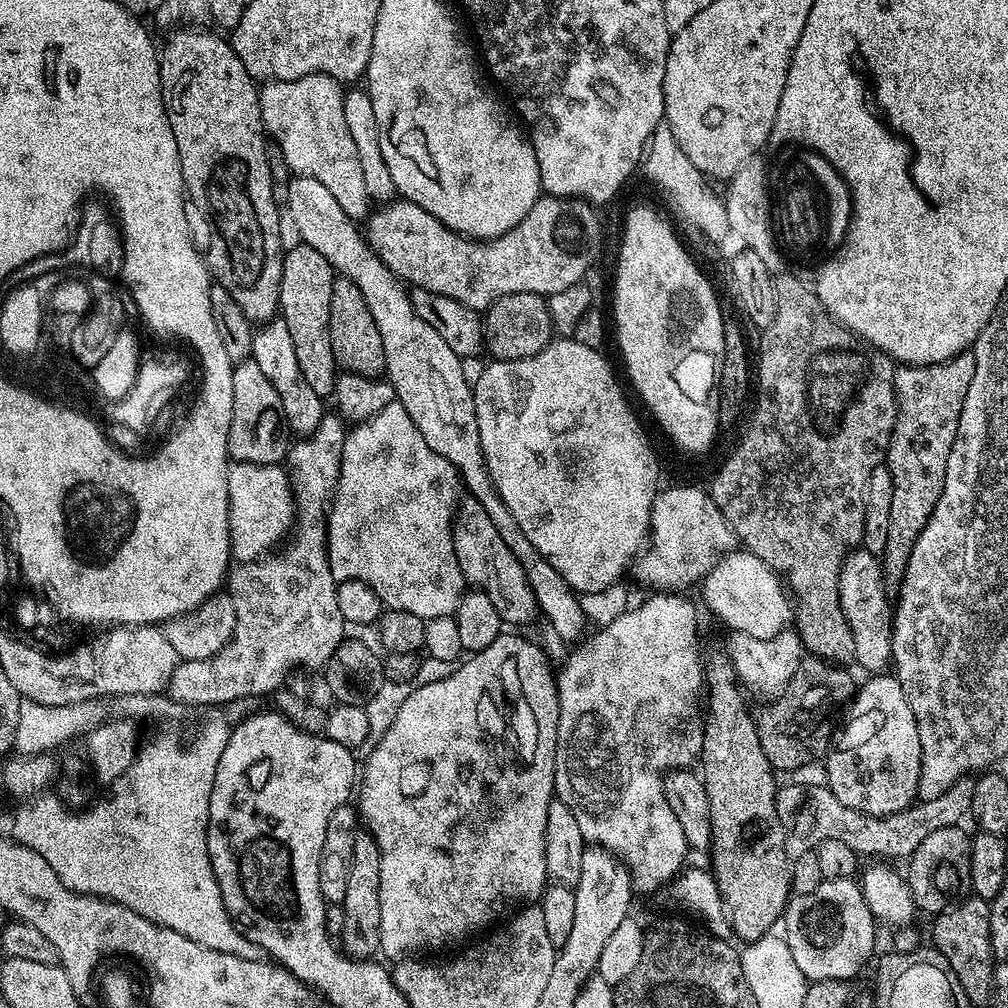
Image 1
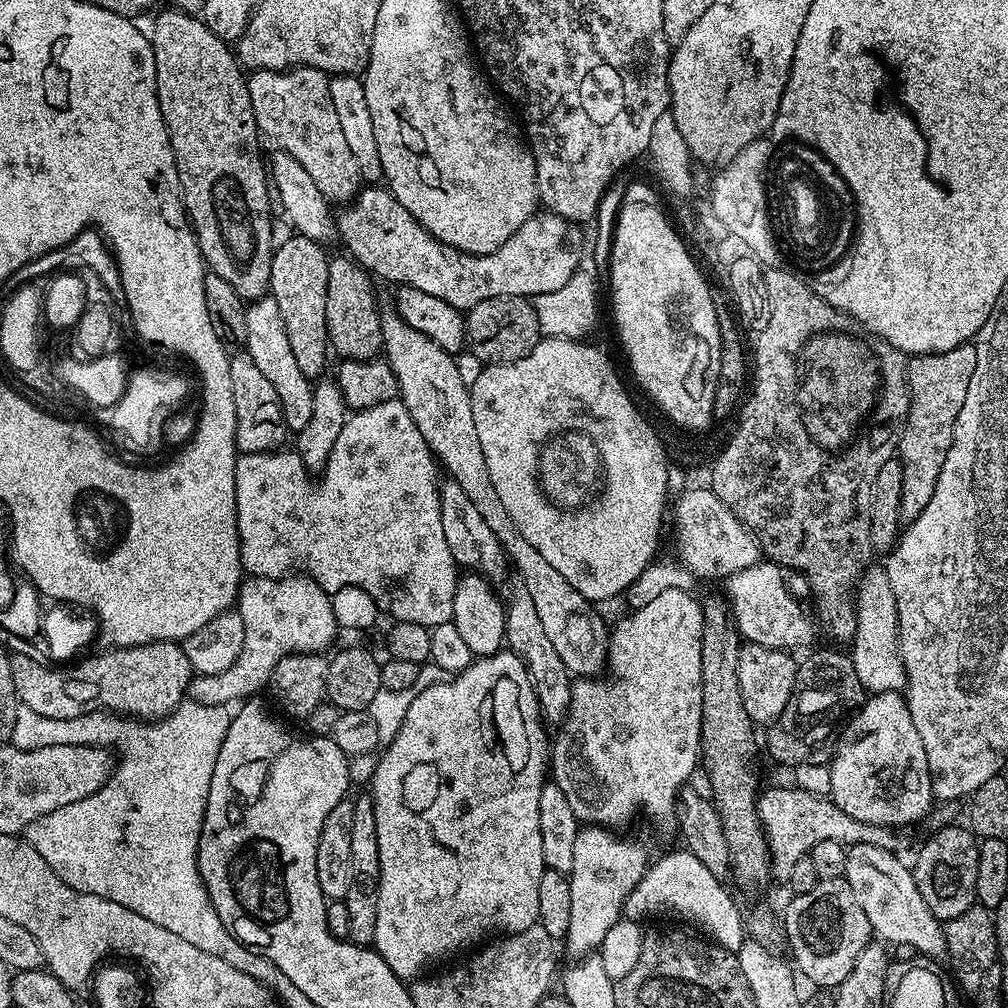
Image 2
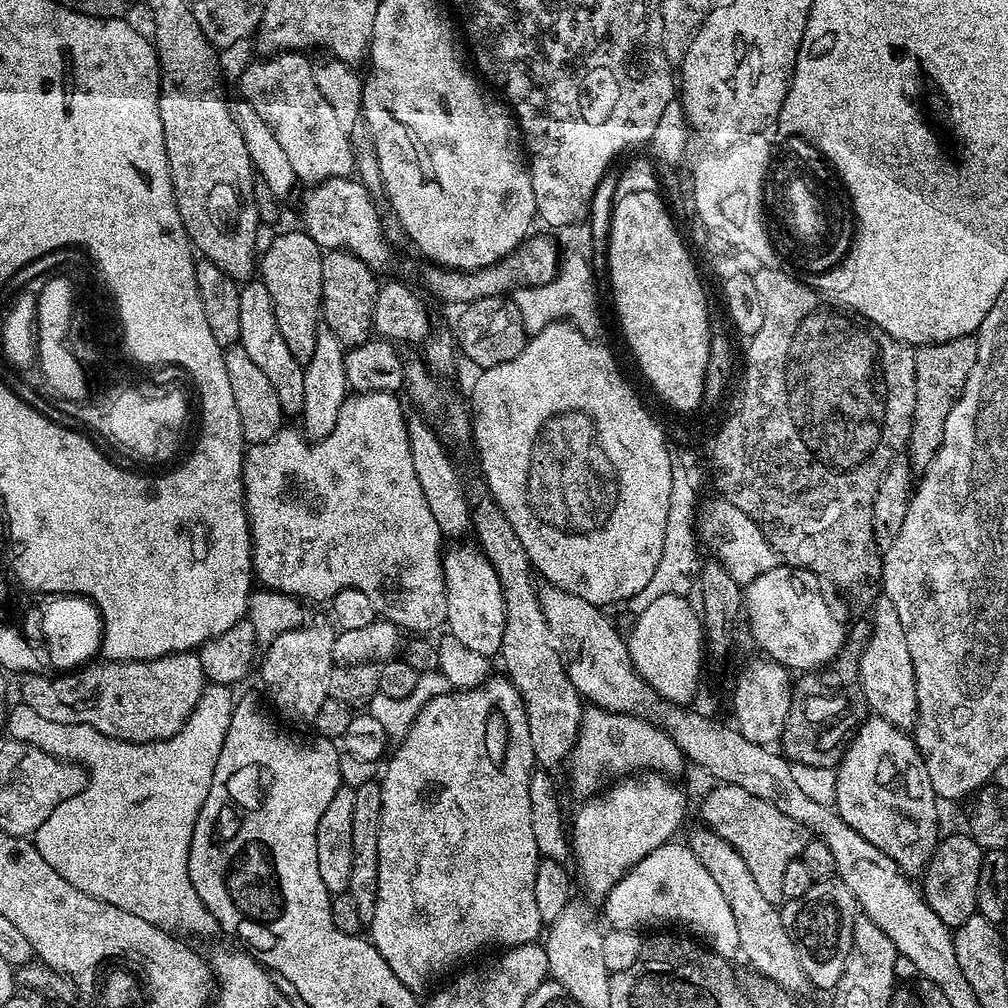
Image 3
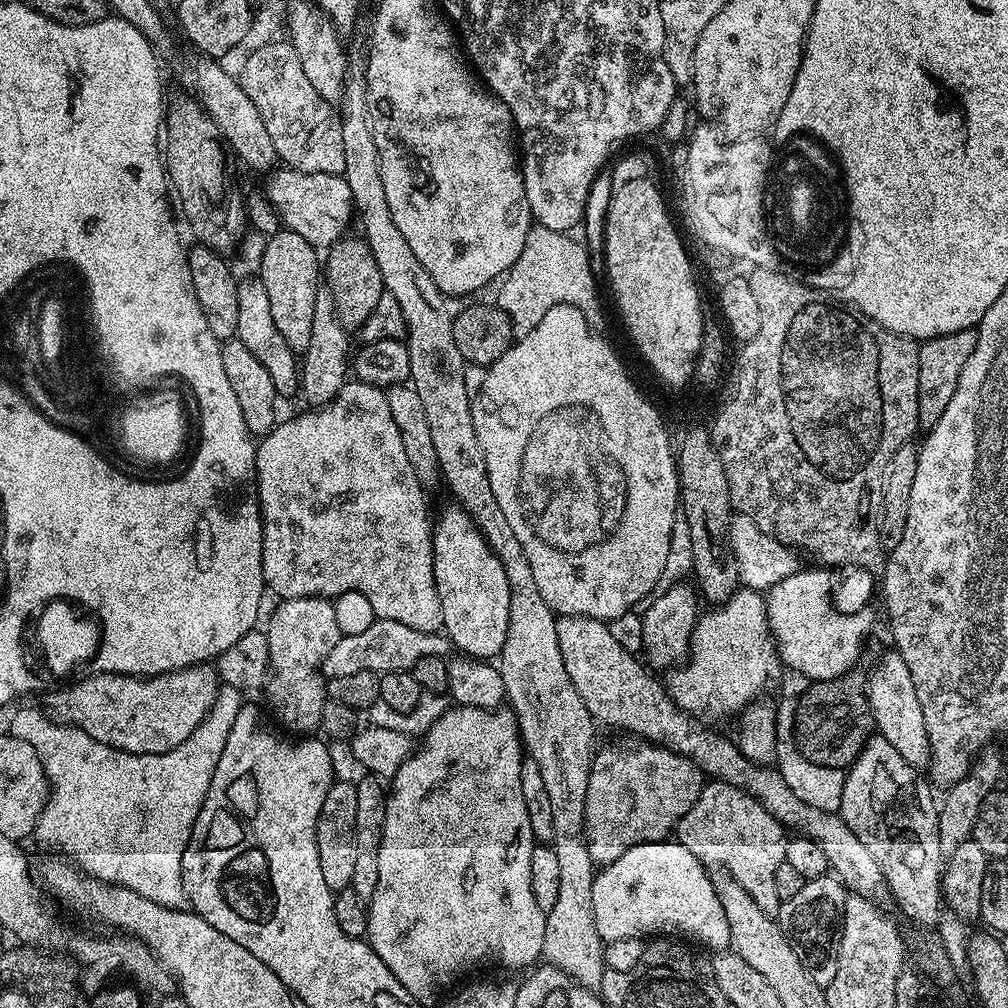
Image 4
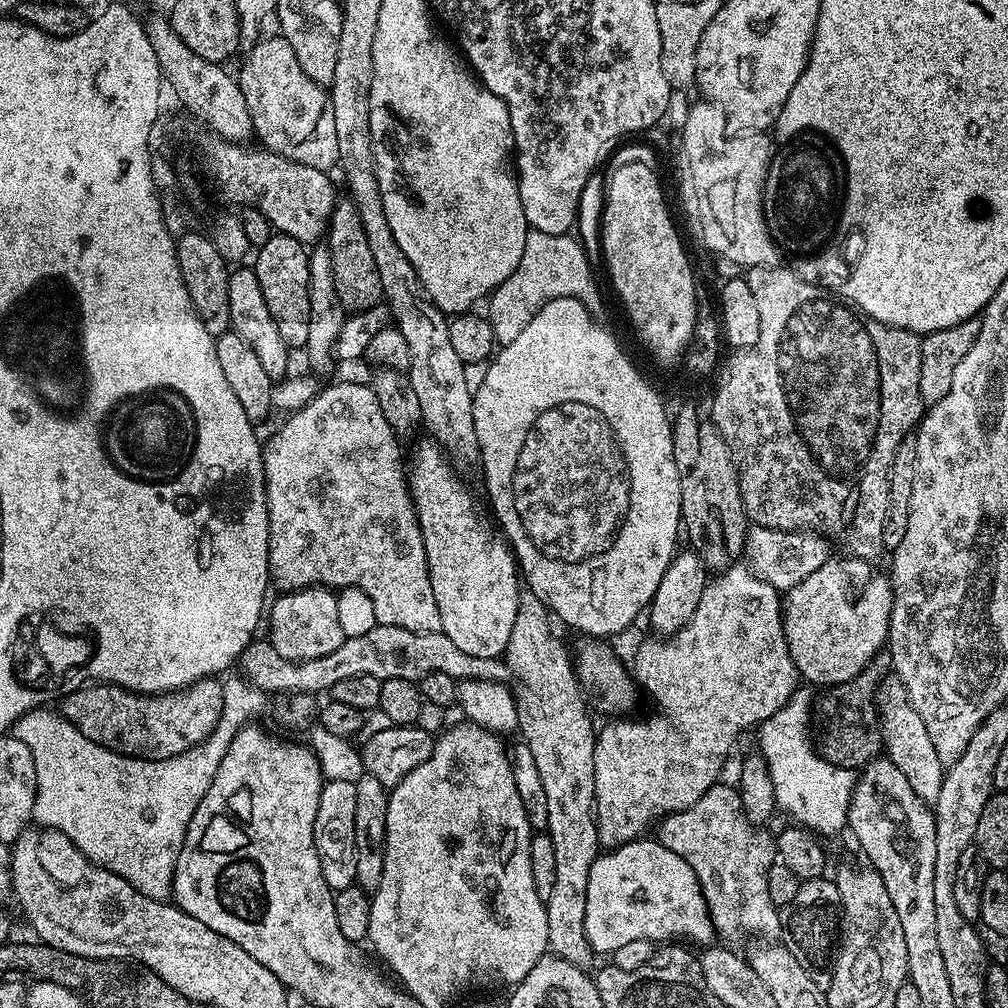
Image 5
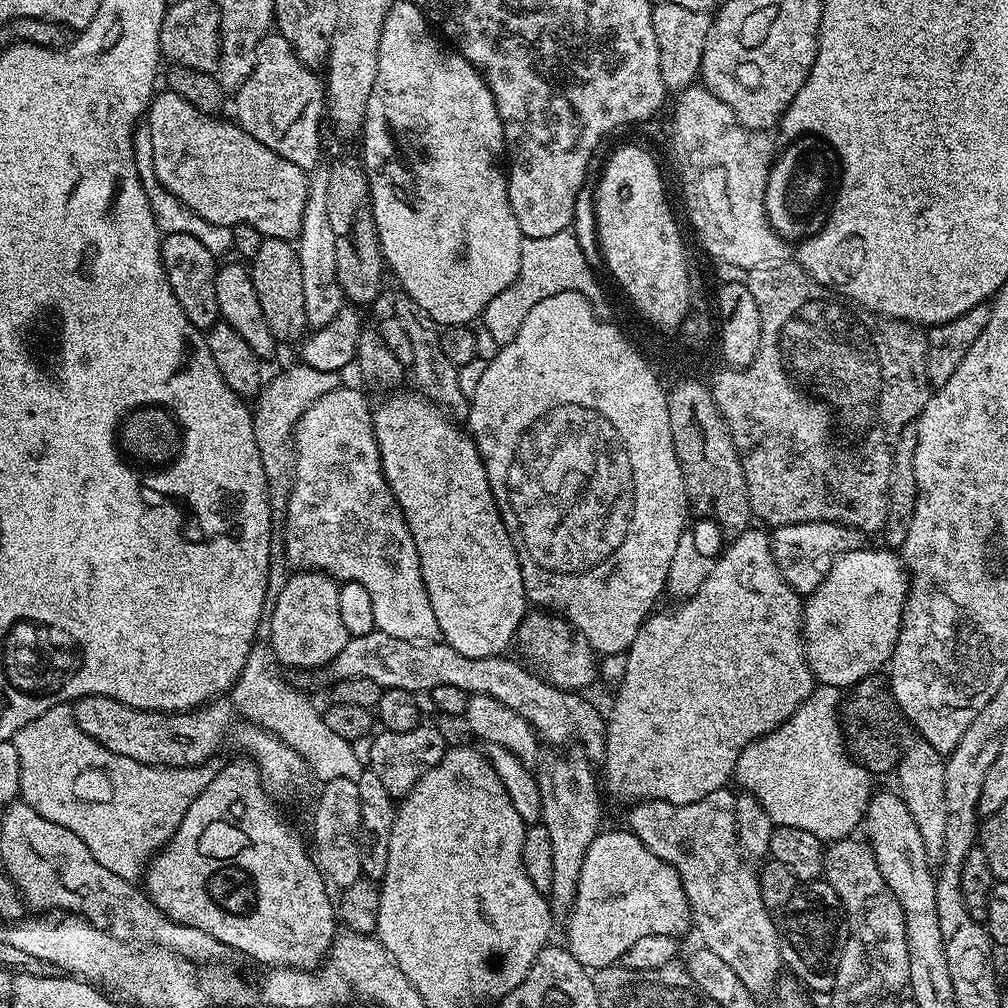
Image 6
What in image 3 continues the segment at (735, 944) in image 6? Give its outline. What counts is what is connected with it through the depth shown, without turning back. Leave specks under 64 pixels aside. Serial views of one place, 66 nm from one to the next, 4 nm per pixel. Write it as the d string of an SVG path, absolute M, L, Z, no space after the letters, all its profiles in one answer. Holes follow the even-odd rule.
M717 783L712 787L716 788L710 789L708 797L700 804L703 827L718 833L744 859L750 874L754 876L754 882L758 882L758 890L762 890L762 894L770 898L772 904L779 905L784 900L783 871L804 851L804 825L782 814L778 806L762 798L754 798L746 790L742 790L742 786Z

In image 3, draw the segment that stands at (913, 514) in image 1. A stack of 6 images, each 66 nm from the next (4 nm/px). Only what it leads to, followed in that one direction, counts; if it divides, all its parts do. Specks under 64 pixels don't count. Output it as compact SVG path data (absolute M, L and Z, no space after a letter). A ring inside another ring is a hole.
M976 336L954 338L950 342L921 344L915 349L914 358L914 414L912 415L912 433L908 439L906 455L912 461L913 469L923 470L930 466L938 446L942 446L942 434L946 418L954 402L962 394L970 370L978 358Z

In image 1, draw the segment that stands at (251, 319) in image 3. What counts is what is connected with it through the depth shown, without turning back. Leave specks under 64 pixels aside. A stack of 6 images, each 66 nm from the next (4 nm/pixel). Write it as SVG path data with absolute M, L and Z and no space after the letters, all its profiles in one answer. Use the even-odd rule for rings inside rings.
M273 318L261 323L252 334L252 354L250 359L258 362L262 374L278 390L278 398L282 398L284 420L289 429L297 437L303 438L318 430L318 422L326 415L325 397L314 394L314 390L302 378L302 369L298 366L298 358L294 355L294 342L290 338L290 330L282 318Z

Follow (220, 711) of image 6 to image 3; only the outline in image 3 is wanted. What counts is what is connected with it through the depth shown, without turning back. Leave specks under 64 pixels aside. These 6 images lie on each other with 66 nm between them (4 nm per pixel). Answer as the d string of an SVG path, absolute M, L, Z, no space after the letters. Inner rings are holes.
M195 651L171 652L157 660L104 660L67 674L28 674L23 679L19 699L41 718L82 724L135 744L178 734L206 687L202 662Z

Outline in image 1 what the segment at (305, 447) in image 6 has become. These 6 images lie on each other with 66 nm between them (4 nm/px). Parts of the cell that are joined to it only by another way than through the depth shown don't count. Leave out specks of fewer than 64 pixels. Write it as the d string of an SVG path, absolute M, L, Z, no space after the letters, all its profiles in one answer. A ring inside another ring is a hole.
M399 400L382 406L382 410L378 414L374 414L374 418L355 425L344 438L340 477L336 483L336 490L328 510L330 574L338 582L341 580L366 582L366 586L370 586L370 590L374 590L374 594L378 594L378 598L384 603L385 609L414 614L425 622L434 618L453 615L466 591L466 581L458 566L458 558L454 554L454 538L452 537L452 525L458 515L458 505L461 500L462 485L458 470L453 464L448 464L446 458L442 458L442 454L434 454L434 450L430 450L430 446L426 446L426 438L422 438L422 434L418 434L418 426L414 426L410 414L406 414L406 406L402 406ZM236 462L229 467L228 521L233 561L249 564L269 555L293 531L295 515L292 481L280 464Z

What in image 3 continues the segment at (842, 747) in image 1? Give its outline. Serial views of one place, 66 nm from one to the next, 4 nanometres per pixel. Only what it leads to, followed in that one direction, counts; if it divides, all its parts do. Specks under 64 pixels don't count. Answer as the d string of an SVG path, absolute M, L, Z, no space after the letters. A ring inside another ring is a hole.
M869 715L856 729L856 735L848 744L835 774L834 807L846 822L846 826L858 830L858 834L862 834L866 842L878 846L878 850L882 850L882 854L893 860L905 876L919 877L930 862L942 831L940 832L940 812L936 809L938 797L934 786L930 786L930 774L926 770L924 756L917 748L915 739L905 729L896 728L878 715Z

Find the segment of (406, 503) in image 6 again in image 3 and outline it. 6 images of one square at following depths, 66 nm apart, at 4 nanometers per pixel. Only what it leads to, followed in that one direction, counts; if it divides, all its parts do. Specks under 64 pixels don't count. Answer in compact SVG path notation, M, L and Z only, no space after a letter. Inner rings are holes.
M456 542L444 553L444 581L446 582L446 628L458 642L464 643L469 650L492 658L499 653L502 646L502 630L506 626L506 606L502 602L502 582L494 574L494 566L484 557L479 547L472 548L468 542Z

